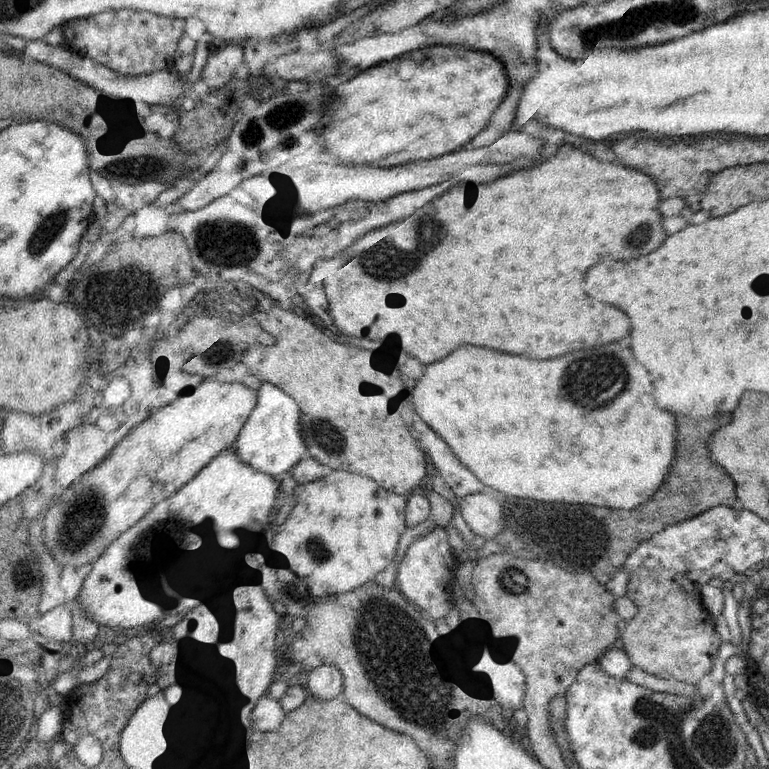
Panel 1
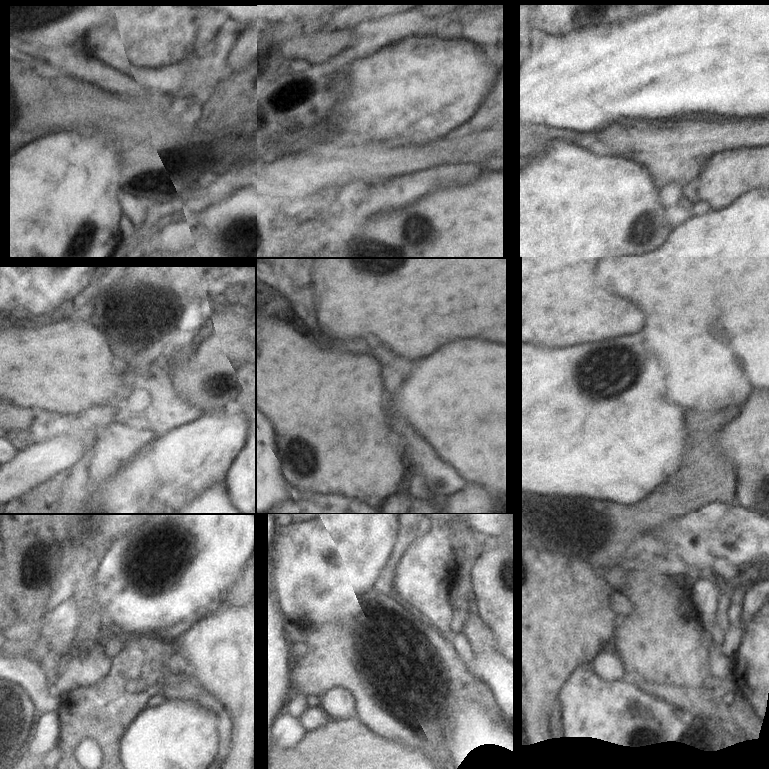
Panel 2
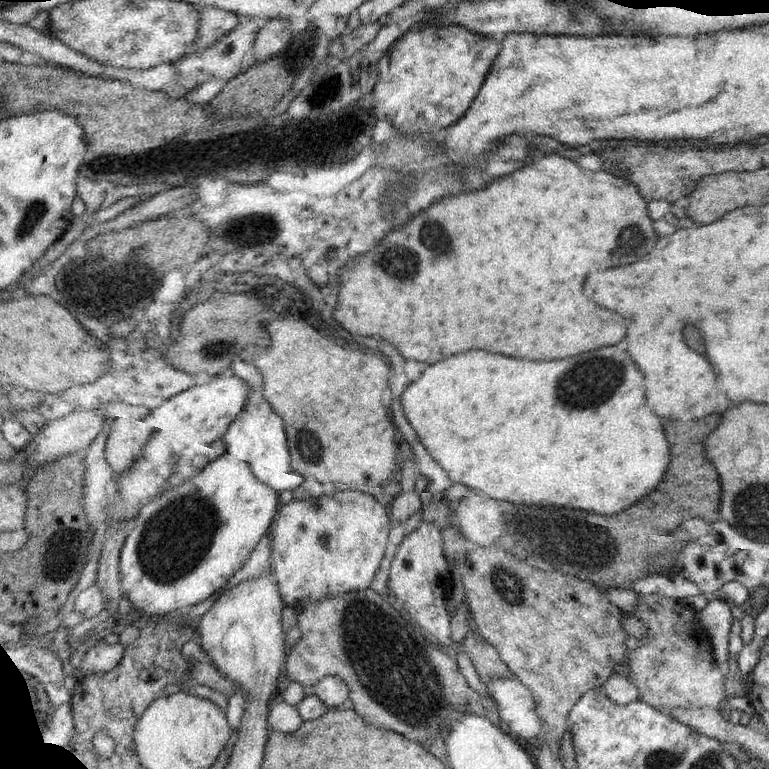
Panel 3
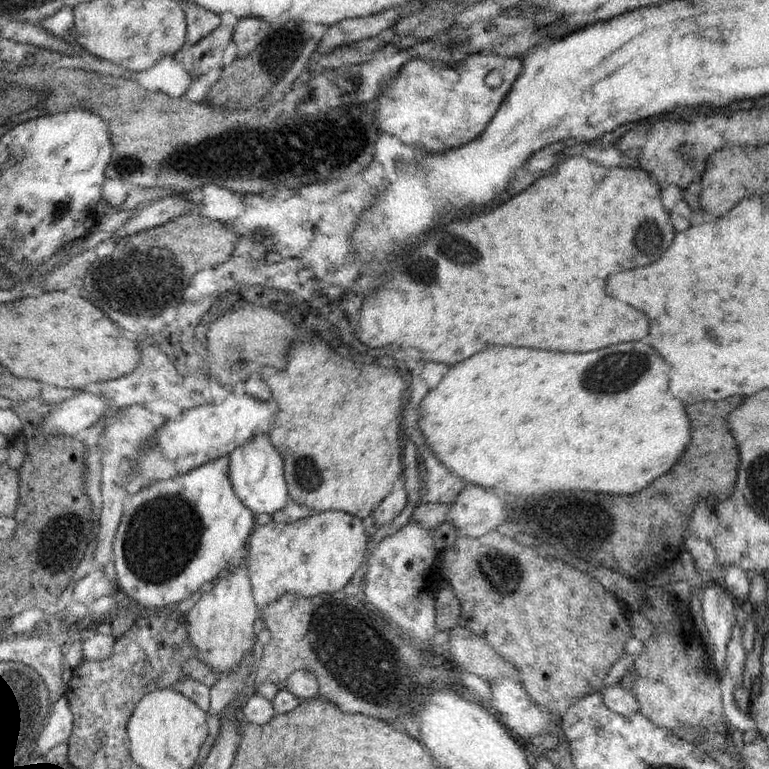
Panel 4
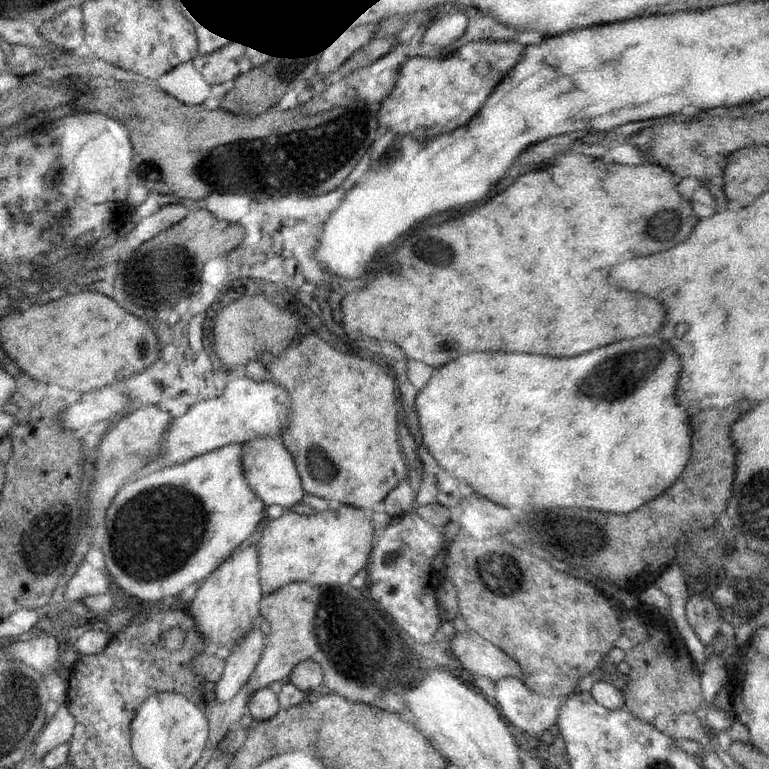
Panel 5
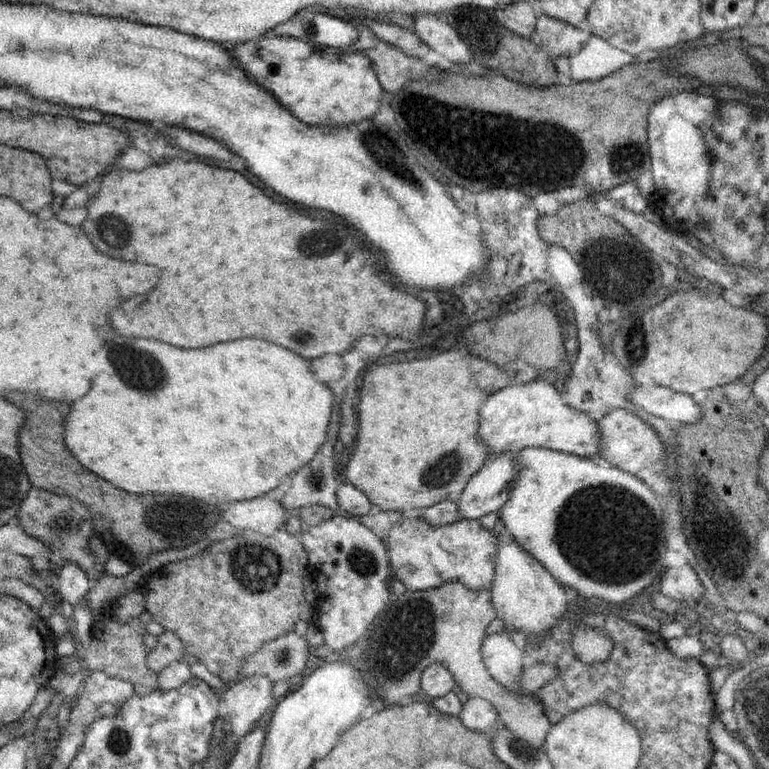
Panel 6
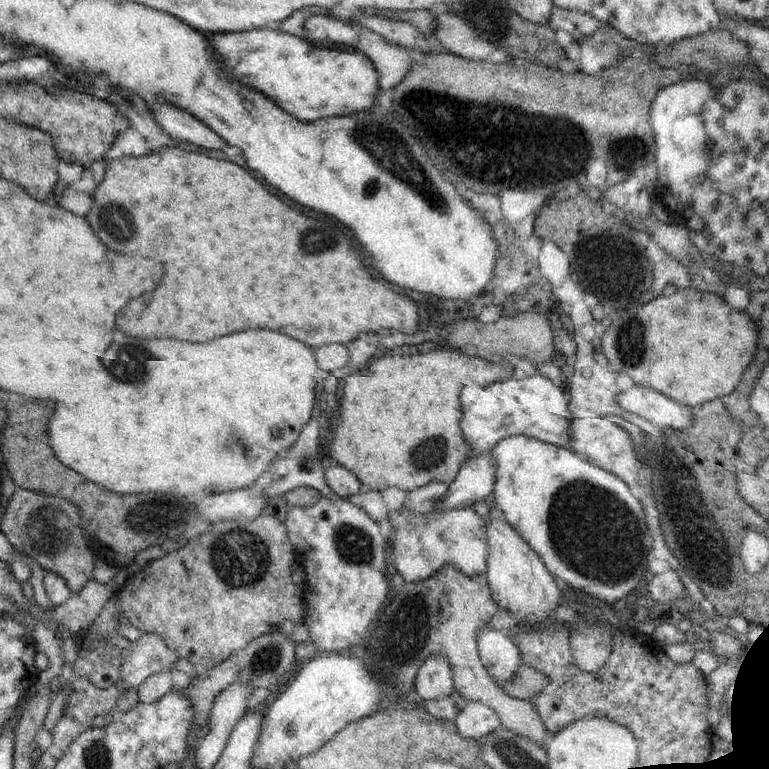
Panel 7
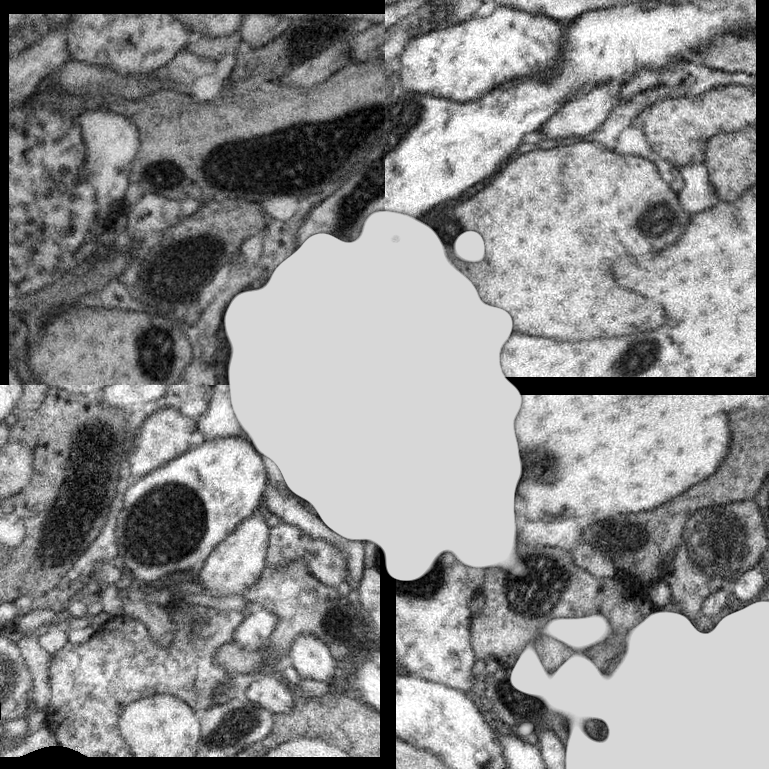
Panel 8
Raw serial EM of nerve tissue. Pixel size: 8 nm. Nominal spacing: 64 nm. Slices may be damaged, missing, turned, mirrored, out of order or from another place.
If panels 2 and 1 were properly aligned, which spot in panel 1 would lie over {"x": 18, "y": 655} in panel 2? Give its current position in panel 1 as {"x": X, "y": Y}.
{"x": 16, "y": 654}

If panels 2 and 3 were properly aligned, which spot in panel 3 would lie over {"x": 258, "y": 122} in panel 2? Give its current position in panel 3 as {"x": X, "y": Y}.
{"x": 293, "y": 122}

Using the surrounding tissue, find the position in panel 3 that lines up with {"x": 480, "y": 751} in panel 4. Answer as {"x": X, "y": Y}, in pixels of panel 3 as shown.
{"x": 490, "y": 760}

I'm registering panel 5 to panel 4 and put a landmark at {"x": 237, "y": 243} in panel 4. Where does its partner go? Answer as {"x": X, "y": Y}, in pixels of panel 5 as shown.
{"x": 236, "y": 241}

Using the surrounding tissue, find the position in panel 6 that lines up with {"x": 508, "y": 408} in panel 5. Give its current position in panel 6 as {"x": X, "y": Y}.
{"x": 237, "y": 399}

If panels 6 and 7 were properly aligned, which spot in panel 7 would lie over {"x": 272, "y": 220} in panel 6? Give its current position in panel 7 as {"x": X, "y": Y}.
{"x": 276, "y": 215}

